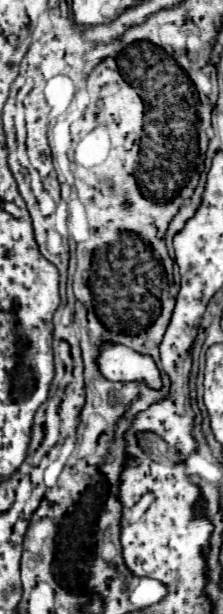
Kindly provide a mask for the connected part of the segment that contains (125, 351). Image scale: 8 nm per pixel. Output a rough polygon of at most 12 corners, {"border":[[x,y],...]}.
{"border":[[100,344],[106,380],[146,380],[160,389],[155,361],[122,344]]}

